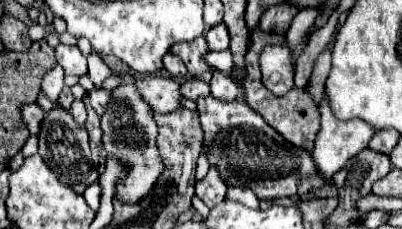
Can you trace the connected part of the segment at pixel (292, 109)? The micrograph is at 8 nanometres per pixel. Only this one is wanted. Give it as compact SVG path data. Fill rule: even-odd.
M255 27L253 31L253 47L251 51L247 51L245 55L245 77L241 81L243 85L243 93L245 93L245 103L251 105L255 111L259 111L263 115L263 119L279 133L283 135L289 143L293 143L295 147L301 147L305 151L313 151L313 141L319 133L319 111L313 105L311 97L307 95L305 89L297 89L293 87L285 97L275 97L271 95L263 83L261 83L261 75L259 75L259 51L267 45L267 43L283 43L283 35L273 35L273 33L263 33L259 27Z

